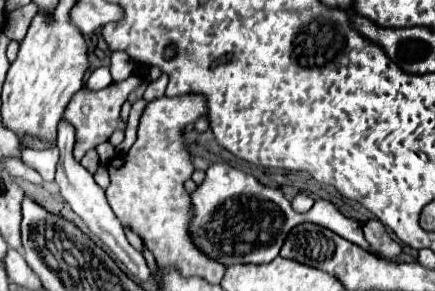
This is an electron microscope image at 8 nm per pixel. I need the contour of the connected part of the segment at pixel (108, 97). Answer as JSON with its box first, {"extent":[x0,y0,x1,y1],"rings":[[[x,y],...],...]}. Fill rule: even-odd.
{"extent":[62,70,141,161],"rings":[[[134,70],[128,79],[118,81],[118,83],[112,83],[106,89],[90,91],[88,87],[82,87],[78,93],[74,93],[74,97],[70,99],[70,105],[66,107],[66,113],[62,115],[62,119],[68,121],[74,127],[74,131],[76,131],[76,143],[74,143],[72,152],[76,161],[80,161],[88,149],[94,149],[96,145],[108,141],[110,135],[116,129],[120,129],[120,131],[126,129],[126,121],[120,119],[121,102],[125,102],[127,100],[127,94],[136,89],[135,86],[139,86],[141,83],[140,72]],[[102,129],[106,129],[106,131],[102,131]]]}

